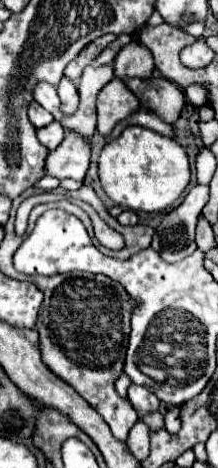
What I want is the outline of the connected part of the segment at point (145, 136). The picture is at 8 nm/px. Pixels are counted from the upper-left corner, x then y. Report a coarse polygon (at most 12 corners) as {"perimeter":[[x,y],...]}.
{"perimeter":[[133,125],[103,147],[115,205],[163,211],[191,171],[175,139]]}

